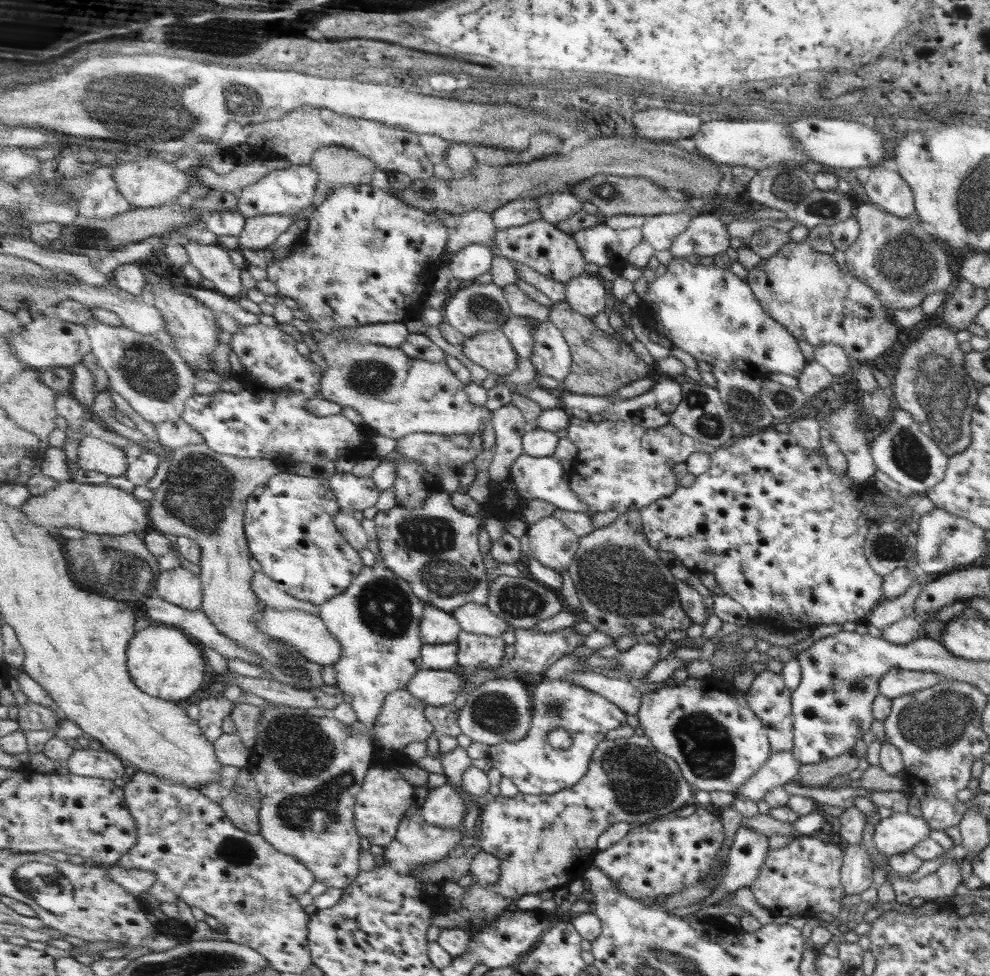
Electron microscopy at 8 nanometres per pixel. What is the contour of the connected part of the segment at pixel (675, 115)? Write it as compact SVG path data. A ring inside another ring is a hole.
M654 108L638 112L634 118L636 136L654 141L684 140L700 132L702 120L688 112L676 112L668 108Z

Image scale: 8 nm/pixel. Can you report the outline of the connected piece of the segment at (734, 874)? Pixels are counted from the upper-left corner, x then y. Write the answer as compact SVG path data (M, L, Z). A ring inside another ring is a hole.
M740 826L734 836L734 843L728 852L726 873L720 887L708 896L704 906L718 904L724 894L738 892L740 888L750 888L754 878L760 873L768 855L768 837L758 834L746 826Z

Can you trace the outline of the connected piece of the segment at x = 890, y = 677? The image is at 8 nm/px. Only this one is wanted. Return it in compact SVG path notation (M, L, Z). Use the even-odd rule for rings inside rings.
M894 667L882 674L878 681L878 690L882 696L891 699L933 687L944 679L946 678L942 678L940 674L932 674L932 672L918 672Z

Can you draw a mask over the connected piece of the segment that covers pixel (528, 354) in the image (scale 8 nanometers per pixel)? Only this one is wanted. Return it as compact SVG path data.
M513 315L502 327L505 333L512 339L516 351L522 358L532 358L536 348L536 335L534 328L538 326L538 320L533 317Z

